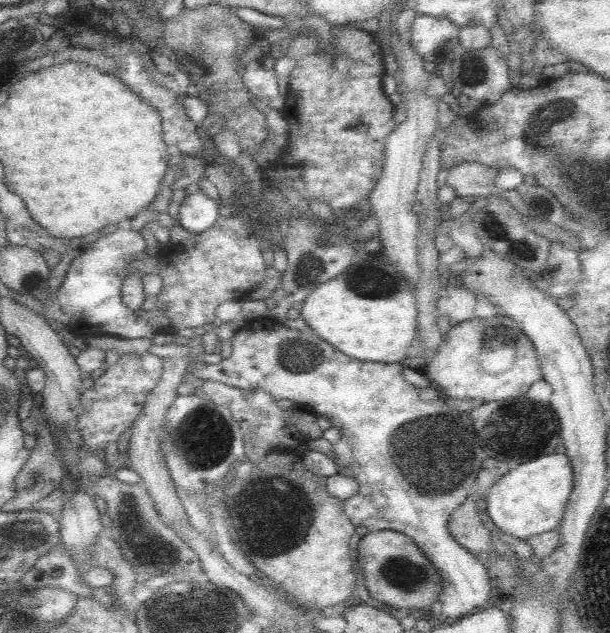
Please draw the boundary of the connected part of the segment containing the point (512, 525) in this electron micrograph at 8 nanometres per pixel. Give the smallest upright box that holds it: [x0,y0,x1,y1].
[485,455,573,540]

